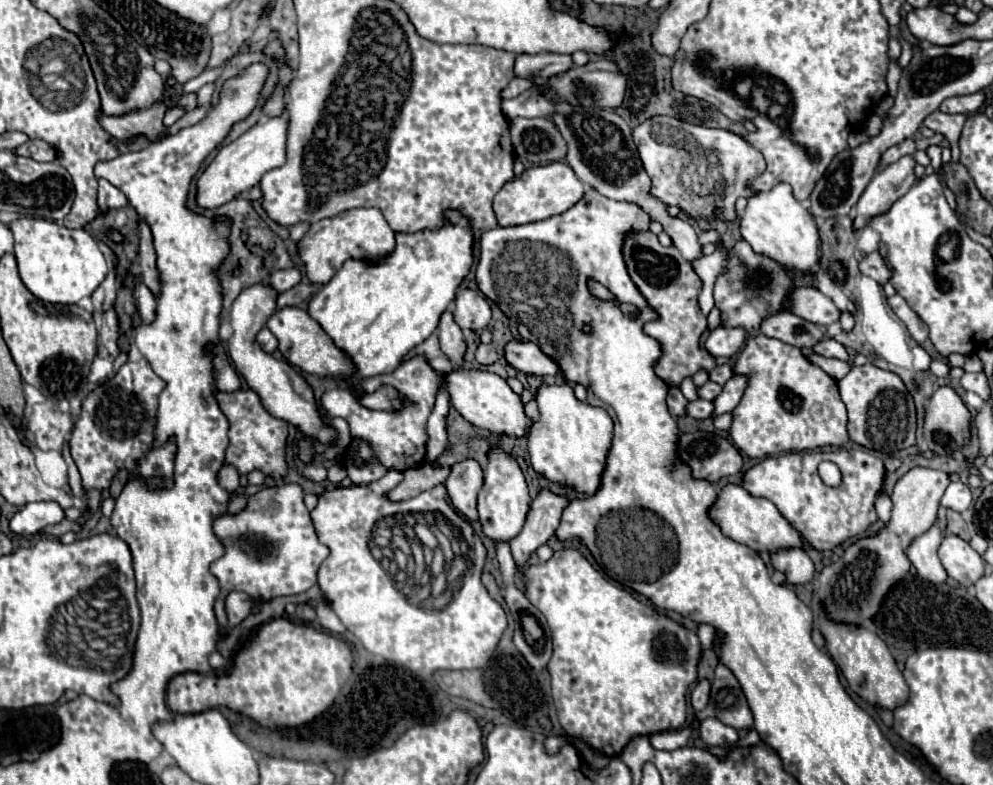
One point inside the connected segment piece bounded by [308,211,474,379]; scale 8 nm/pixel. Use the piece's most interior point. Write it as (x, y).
(375, 314)

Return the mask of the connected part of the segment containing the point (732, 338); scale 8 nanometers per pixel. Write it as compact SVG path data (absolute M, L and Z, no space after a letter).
M718 327L708 333L708 339L704 343L706 351L714 357L734 357L746 343L744 329L730 329L730 327Z

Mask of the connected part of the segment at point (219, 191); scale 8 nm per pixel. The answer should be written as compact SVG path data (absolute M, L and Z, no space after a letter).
M270 117L264 123L250 127L236 141L222 147L218 151L218 155L214 157L214 161L208 165L208 169L198 179L196 203L204 209L216 209L216 207L232 201L242 191L258 185L264 173L286 163L286 133L288 133L288 119Z

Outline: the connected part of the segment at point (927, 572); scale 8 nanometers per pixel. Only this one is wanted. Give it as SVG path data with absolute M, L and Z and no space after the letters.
M936 519L934 525L926 533L912 539L910 547L906 547L906 557L916 567L918 575L924 577L926 581L936 583L936 585L944 583L948 577L946 569L942 567L942 563L938 559L940 543L942 543L942 531L940 531L938 519Z

